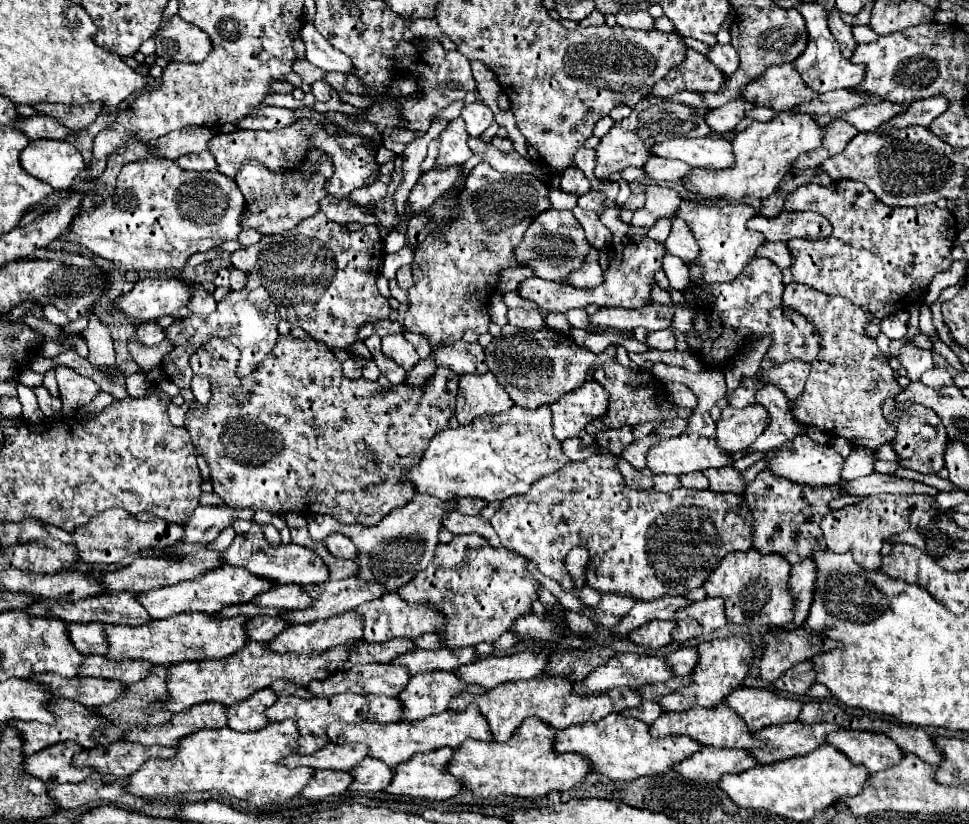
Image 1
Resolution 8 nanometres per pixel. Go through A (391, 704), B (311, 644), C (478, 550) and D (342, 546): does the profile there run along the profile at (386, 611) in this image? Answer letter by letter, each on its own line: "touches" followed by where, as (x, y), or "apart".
A: apart
B: touches (363, 623)
C: touches (428, 604)
D: apart

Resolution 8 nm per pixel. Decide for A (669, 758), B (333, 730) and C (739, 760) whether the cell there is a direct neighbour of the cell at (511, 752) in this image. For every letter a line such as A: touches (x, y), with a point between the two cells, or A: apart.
A: touches (570, 752)
B: touches (475, 739)
C: apart

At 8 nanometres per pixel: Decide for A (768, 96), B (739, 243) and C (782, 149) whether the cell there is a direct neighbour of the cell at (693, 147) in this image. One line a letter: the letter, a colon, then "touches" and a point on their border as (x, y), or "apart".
A: apart
B: apart
C: touches (720, 169)

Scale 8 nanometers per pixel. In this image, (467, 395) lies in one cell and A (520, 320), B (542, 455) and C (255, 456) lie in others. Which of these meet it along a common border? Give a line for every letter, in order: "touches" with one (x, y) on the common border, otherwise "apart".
A: apart
B: touches (487, 414)
C: touches (456, 395)

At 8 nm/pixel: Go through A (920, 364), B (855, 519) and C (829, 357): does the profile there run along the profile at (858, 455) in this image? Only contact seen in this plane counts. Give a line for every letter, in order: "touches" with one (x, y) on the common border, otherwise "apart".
A: apart
B: apart
C: touches (864, 446)

